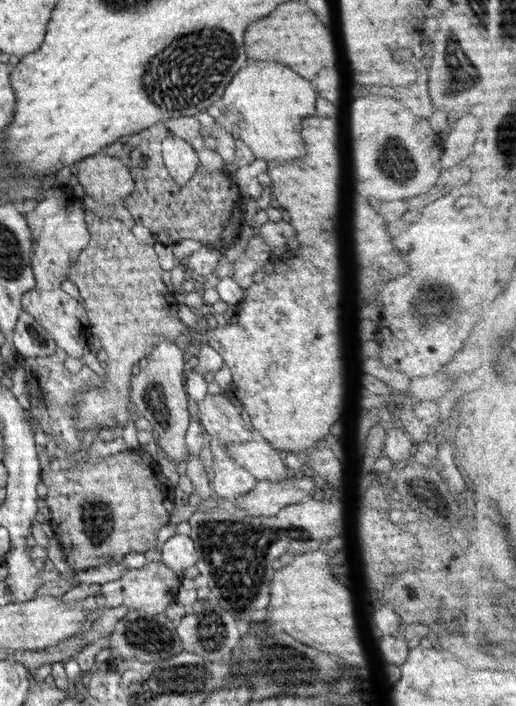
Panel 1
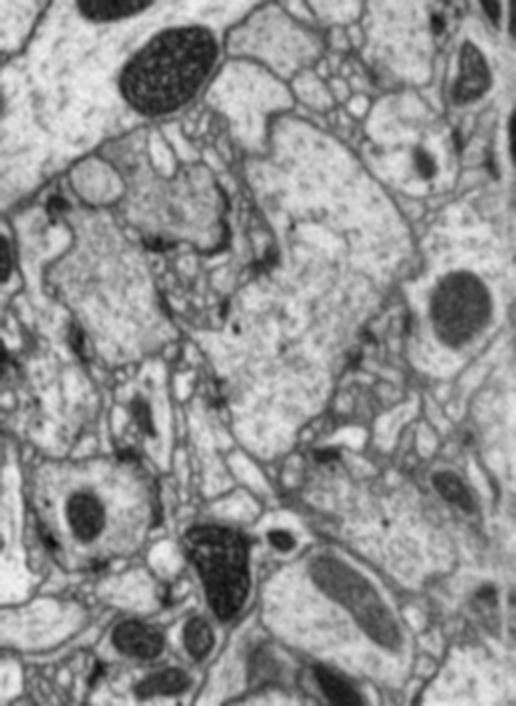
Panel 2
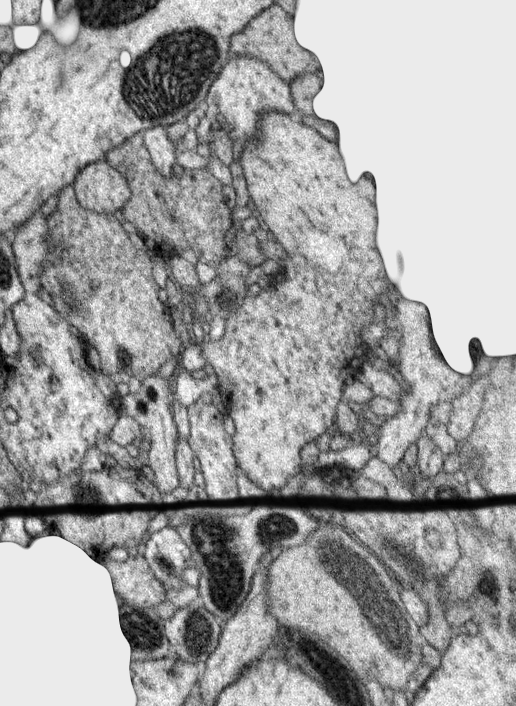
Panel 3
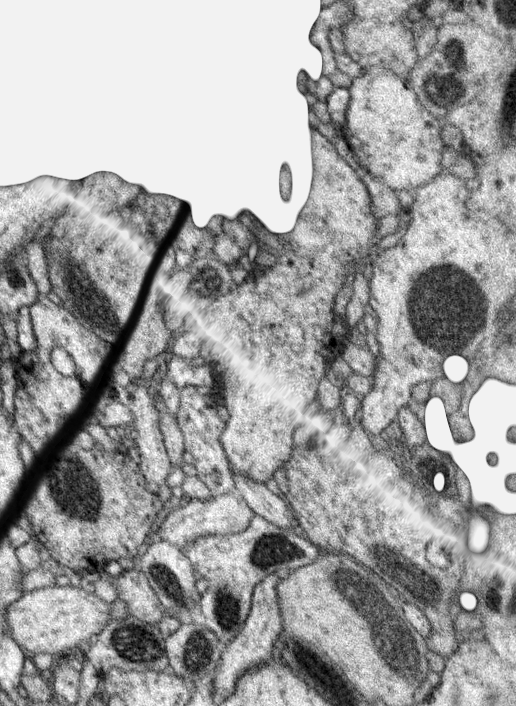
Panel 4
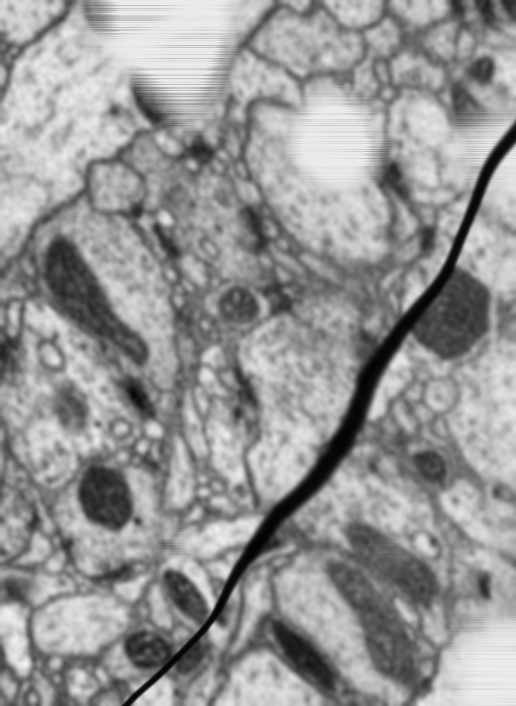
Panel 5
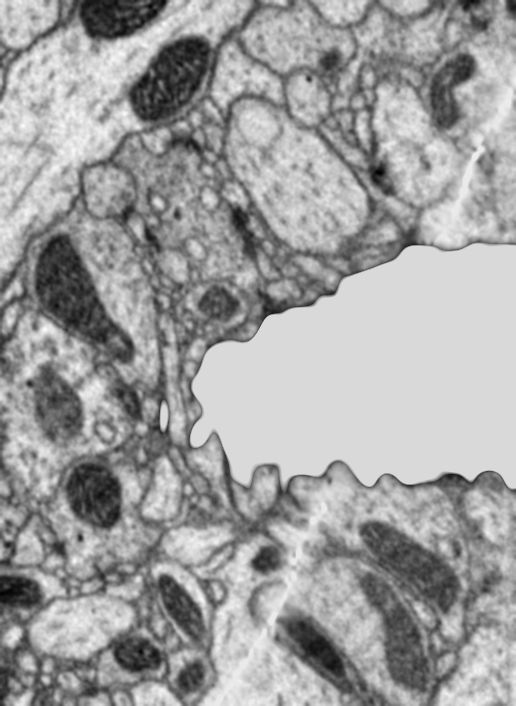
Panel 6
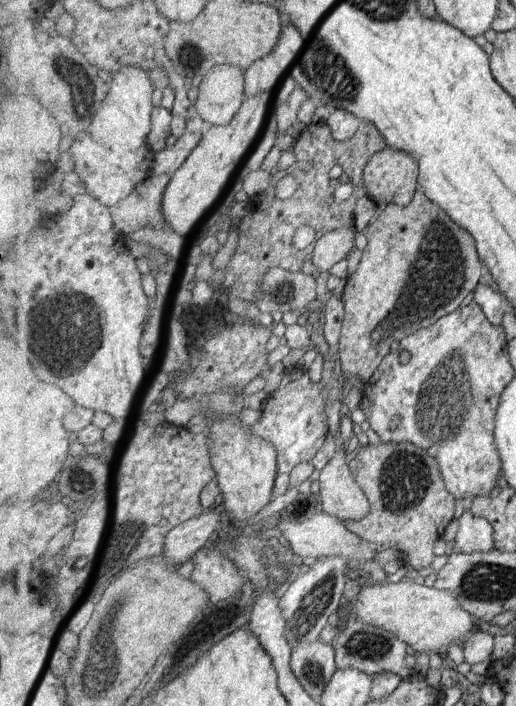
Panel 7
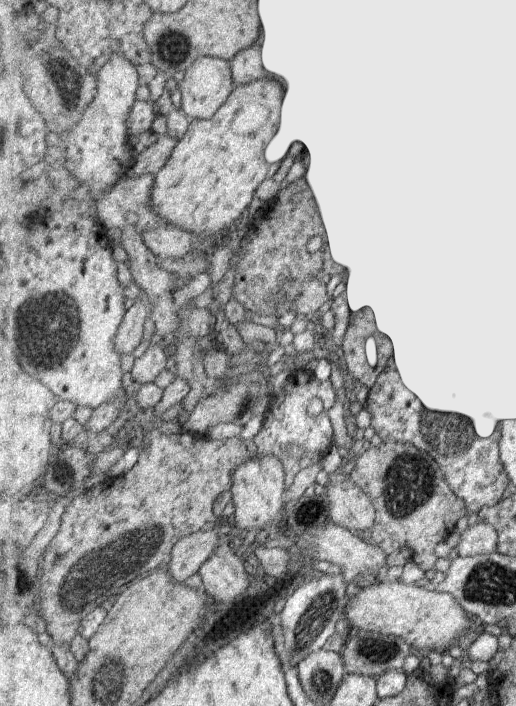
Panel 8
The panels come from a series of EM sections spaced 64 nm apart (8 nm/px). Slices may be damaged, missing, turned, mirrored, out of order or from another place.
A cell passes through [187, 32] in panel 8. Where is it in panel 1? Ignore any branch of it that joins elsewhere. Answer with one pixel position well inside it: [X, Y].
[294, 35]

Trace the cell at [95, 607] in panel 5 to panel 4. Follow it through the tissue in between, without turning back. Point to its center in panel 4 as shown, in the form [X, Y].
[61, 620]

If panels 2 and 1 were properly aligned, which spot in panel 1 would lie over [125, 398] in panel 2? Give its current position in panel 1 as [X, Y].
[140, 396]

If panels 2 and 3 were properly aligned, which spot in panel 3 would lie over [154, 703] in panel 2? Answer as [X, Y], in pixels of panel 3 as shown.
[153, 694]

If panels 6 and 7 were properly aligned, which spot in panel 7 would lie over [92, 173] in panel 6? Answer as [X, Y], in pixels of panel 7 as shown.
[409, 161]

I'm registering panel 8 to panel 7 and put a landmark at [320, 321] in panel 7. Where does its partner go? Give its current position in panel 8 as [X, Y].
[329, 325]

